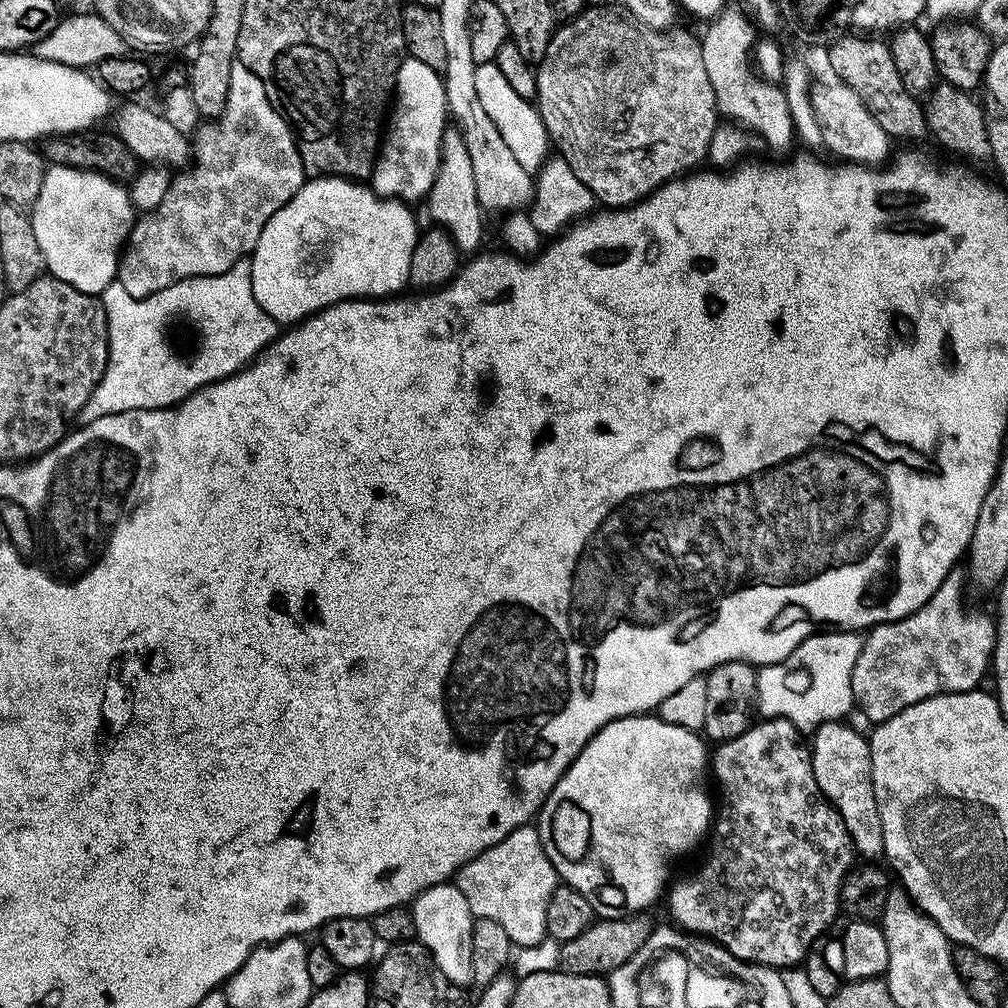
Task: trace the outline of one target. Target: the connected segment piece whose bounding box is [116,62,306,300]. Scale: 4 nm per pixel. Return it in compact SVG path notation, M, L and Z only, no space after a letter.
M233 63L226 110L215 122L201 125L196 140L194 136L194 159L190 167L169 183L156 208L133 223L124 241L116 280L139 300L195 276L217 276L240 260L251 257L258 246L258 238L262 238L266 222L270 222L270 218L294 198L306 179L299 152L294 150L291 142L283 139L280 128L276 127L263 82L246 70L246 66Z

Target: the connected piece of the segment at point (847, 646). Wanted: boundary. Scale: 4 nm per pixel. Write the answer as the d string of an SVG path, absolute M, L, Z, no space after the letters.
M834 630L809 636L781 663L763 665L757 671L756 708L765 719L788 720L802 734L811 734L821 724L830 720L842 720L855 707L852 694L852 669L861 651L863 639L857 633Z

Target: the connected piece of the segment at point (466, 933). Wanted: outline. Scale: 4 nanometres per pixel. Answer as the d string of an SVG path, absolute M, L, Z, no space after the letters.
M452 882L430 886L425 892L419 892L416 899L411 901L410 911L415 939L423 944L424 949L435 962L436 968L442 970L442 974L446 974L446 978L450 978L450 982L461 986L471 985L474 978L474 970L472 969L472 926L474 917L465 896L462 895L462 890L458 890L455 883Z

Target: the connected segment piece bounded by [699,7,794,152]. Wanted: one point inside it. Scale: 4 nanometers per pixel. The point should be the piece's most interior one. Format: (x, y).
(755, 105)

